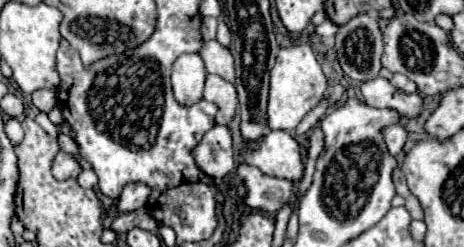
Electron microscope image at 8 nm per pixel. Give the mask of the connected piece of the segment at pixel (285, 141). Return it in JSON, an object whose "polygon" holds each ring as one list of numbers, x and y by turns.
{"polygon":[[284,130,268,132,262,138,260,150,244,150,244,158,246,164,260,168,264,174,274,178,298,182,304,176,304,158,300,144,296,138,292,138,290,132]]}

